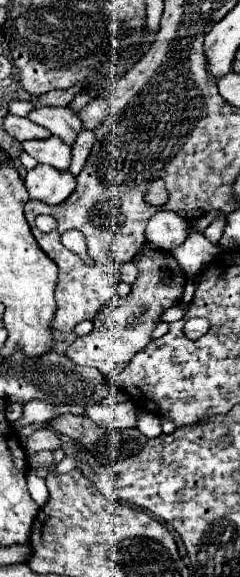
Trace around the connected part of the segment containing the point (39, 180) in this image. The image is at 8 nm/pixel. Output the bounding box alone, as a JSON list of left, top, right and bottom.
[24,165,76,205]

